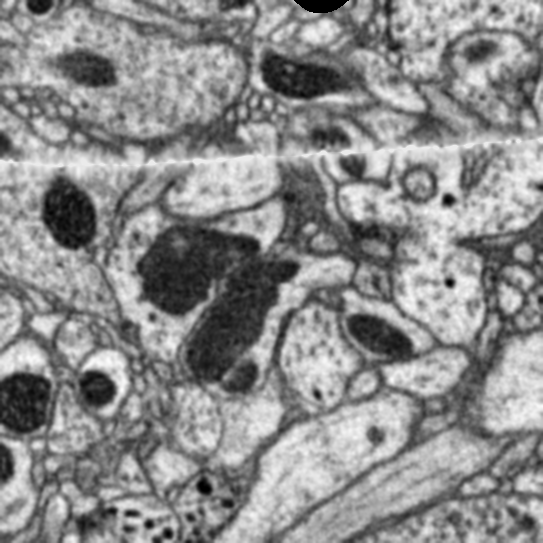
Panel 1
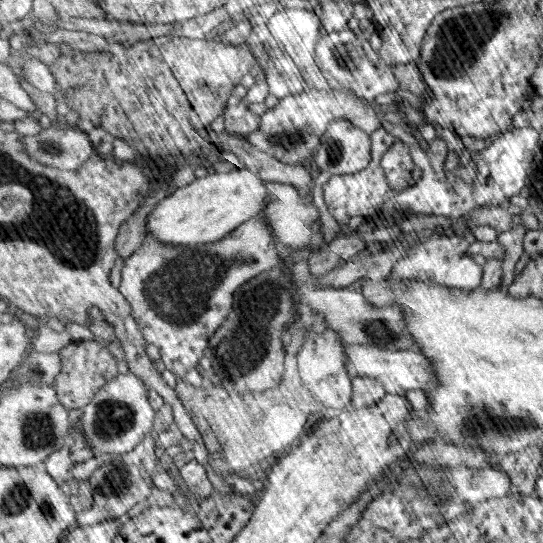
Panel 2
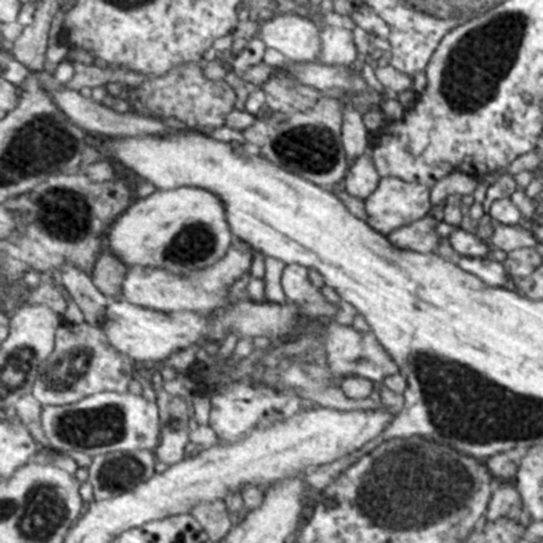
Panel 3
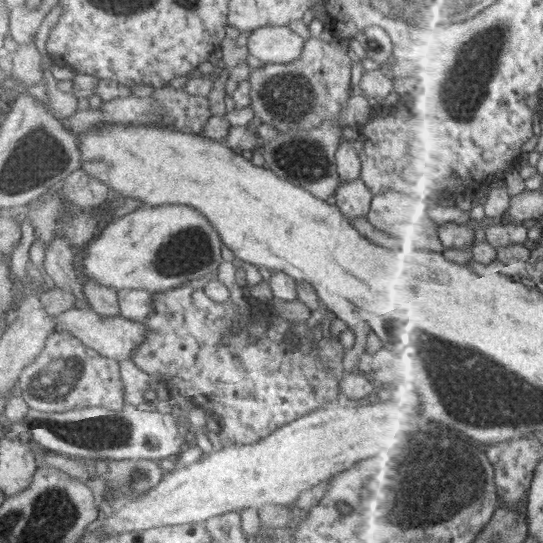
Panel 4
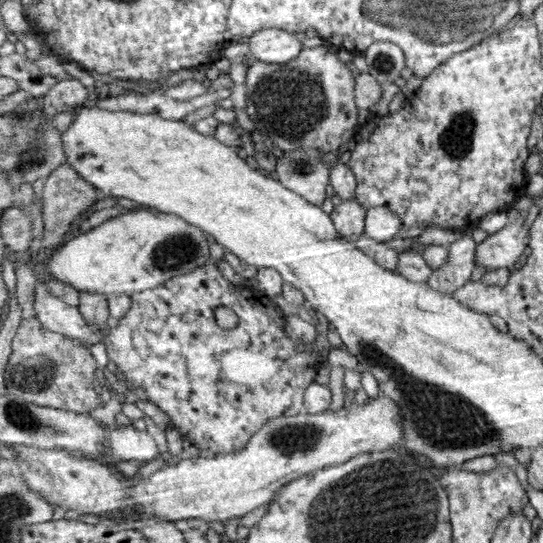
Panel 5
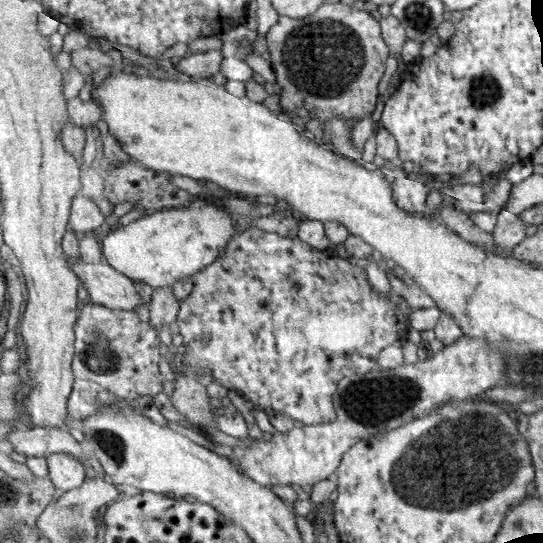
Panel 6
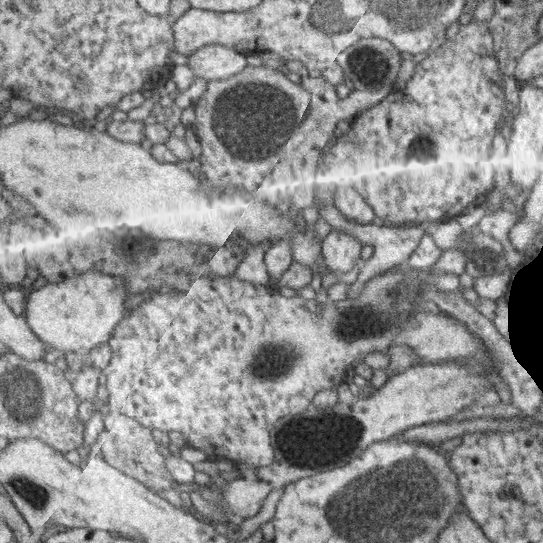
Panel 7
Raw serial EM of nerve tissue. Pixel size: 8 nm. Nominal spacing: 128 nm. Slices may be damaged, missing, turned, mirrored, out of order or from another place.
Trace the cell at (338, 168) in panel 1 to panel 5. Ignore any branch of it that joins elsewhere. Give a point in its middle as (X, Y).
(350, 217)

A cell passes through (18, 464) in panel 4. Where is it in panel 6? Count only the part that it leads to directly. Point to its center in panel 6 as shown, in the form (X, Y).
(67, 471)

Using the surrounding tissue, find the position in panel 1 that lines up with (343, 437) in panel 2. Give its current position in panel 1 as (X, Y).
(329, 432)

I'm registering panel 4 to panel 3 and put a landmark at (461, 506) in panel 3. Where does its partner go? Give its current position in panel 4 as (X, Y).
(471, 497)

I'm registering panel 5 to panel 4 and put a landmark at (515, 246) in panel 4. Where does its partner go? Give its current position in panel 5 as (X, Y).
(502, 275)

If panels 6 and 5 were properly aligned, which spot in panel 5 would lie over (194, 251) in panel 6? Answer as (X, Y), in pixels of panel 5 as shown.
(131, 276)

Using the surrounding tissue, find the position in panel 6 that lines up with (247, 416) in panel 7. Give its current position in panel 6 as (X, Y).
(312, 378)

